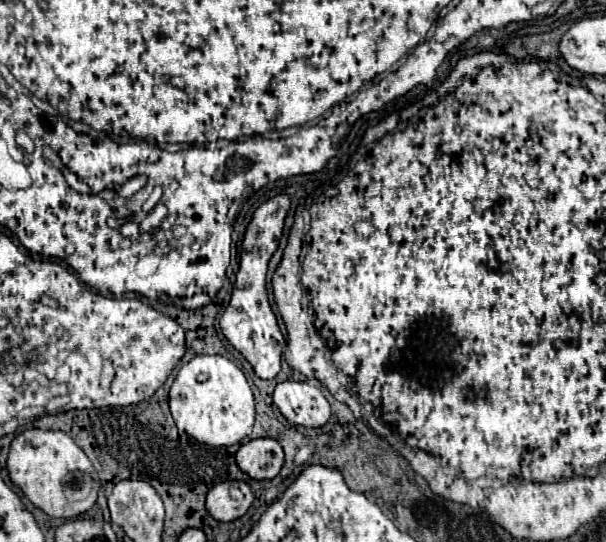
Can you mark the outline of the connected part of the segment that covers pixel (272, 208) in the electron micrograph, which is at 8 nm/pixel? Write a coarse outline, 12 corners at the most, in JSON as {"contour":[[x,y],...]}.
{"contour":[[290,199],[264,201],[246,227],[220,329],[260,379],[286,341],[266,295]]}

